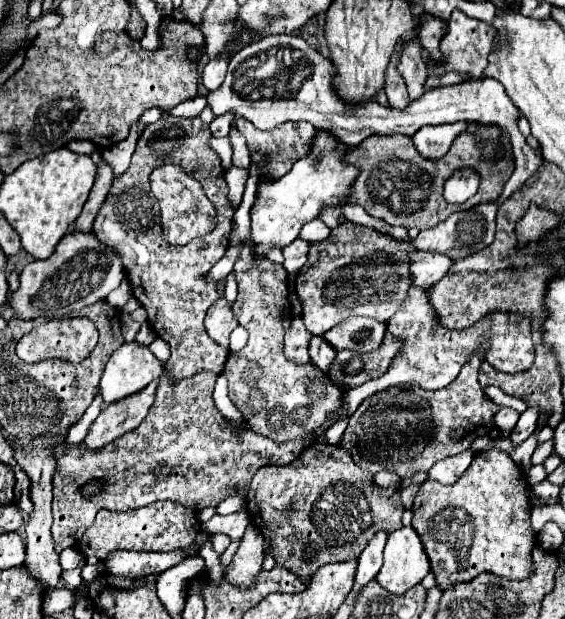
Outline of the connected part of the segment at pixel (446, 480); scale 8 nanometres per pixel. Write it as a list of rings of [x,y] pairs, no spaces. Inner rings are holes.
[[[465,450],[461,454],[449,456],[449,460],[439,460],[433,464],[433,468],[427,472],[431,480],[437,480],[441,484],[453,484],[471,464],[473,460],[473,450]]]

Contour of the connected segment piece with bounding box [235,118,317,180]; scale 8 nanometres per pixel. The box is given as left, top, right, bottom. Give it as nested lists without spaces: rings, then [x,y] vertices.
[[[237,118],[235,126],[247,140],[251,160],[259,168],[259,180],[279,180],[281,176],[285,176],[285,172],[289,172],[289,168],[297,160],[309,156],[311,140],[317,132],[317,128],[313,128],[311,124],[305,124],[305,122],[301,122],[301,124],[281,124],[281,128],[273,128],[269,132],[263,132],[263,130],[255,128],[245,118]]]

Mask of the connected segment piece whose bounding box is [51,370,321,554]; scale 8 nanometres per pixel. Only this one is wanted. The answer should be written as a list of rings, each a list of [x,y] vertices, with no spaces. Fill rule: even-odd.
[[[209,370],[181,380],[163,372],[163,376],[159,376],[155,402],[139,428],[123,434],[105,450],[81,450],[79,446],[63,450],[61,444],[57,446],[51,526],[57,554],[63,548],[79,544],[83,532],[93,524],[101,508],[133,510],[157,500],[173,500],[199,512],[201,508],[217,506],[229,496],[245,498],[257,468],[267,464],[291,464],[321,430],[317,428],[305,438],[279,444],[267,436],[255,434],[247,424],[243,428],[233,428],[213,402],[215,380],[217,374]],[[91,478],[105,480],[109,488],[105,488],[101,496],[85,500],[81,496],[81,484]]]

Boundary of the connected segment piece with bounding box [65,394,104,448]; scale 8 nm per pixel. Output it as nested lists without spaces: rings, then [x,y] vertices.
[[[97,394],[95,400],[86,410],[85,414],[83,414],[81,419],[70,428],[65,440],[65,448],[69,448],[69,446],[73,444],[79,444],[83,440],[90,425],[97,418],[103,408],[103,398],[101,398],[101,394]]]

